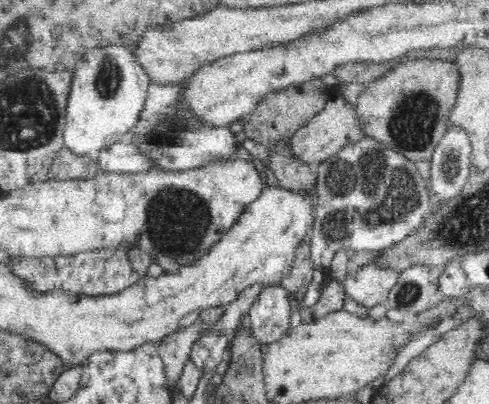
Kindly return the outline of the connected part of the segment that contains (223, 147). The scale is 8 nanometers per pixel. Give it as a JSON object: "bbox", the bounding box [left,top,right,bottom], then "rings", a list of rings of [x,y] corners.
{"bbox":[123,78,240,172],"rings":[[[189,78],[176,82],[151,83],[137,123],[123,140],[133,147],[151,168],[159,172],[175,172],[209,164],[211,161],[235,157],[240,144],[227,126],[215,126],[203,120],[195,110],[185,104]]]}

